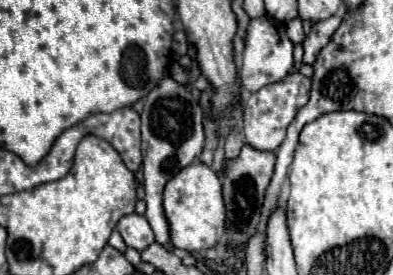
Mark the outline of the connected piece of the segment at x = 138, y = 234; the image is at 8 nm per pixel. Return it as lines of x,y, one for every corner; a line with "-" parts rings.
139,213
121,217
117,223
117,231
121,233
127,247
133,247
137,251
143,251
147,245
151,245
155,241
151,225
147,223
145,215
139,215

